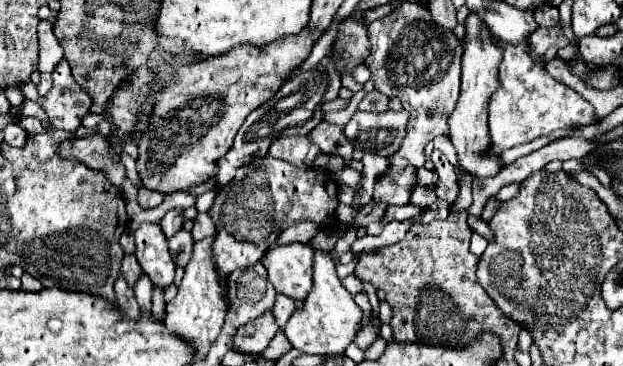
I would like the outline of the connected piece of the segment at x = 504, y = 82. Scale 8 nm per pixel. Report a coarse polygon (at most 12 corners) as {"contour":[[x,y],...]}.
{"contour":[[501,39],[489,99],[495,155],[597,121],[527,41]]}

